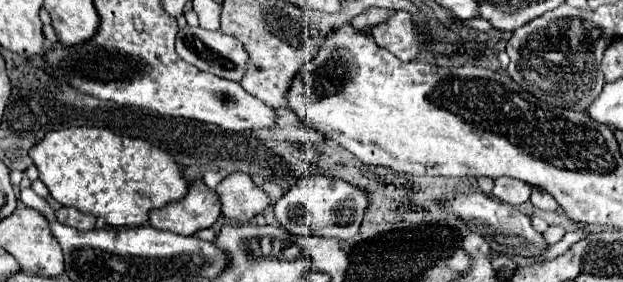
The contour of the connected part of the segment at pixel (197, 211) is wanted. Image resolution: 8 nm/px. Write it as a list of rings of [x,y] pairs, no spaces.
[[[196,182],[178,204],[150,212],[150,226],[156,230],[170,230],[180,236],[194,236],[198,230],[212,228],[218,216],[218,194],[208,190],[204,182]]]

